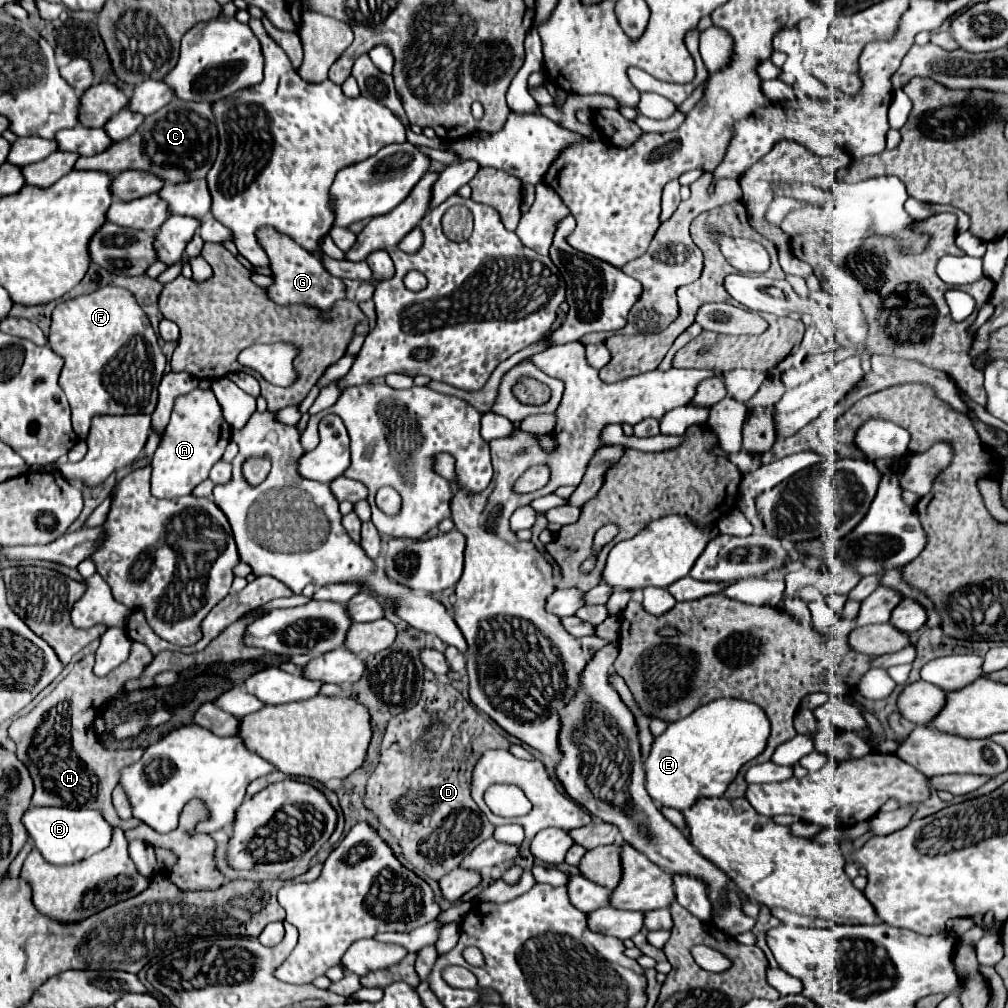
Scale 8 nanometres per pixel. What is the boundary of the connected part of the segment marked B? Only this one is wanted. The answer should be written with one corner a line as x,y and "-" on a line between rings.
29,807
21,821
35,845
35,849
53,865
69,865
103,851
111,841
111,825
101,813
91,809
61,809
61,807

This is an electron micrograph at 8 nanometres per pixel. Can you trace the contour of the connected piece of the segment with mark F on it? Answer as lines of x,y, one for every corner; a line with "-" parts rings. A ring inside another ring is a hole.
101,287
89,295
81,295
69,301
59,303
53,309
53,323
49,333
49,347
65,359
59,385
63,387
69,405
73,431
79,439
89,435
91,419
97,415
125,415
133,413
127,407
133,405
155,405
157,403
157,387
165,369
165,355
157,343
157,335
141,311
137,301
127,289
121,287

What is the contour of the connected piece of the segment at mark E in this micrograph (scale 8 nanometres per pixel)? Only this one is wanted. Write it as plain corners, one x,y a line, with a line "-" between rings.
735,699
711,701
693,711
689,717
669,723
665,733
653,741
651,753
645,759
645,773
647,773
645,789
659,807
673,807
677,811
685,811
705,797
723,797
725,789
735,779
741,765
755,759
765,749
767,737
769,737
769,719
765,717
761,707
751,705
749,701
745,703

